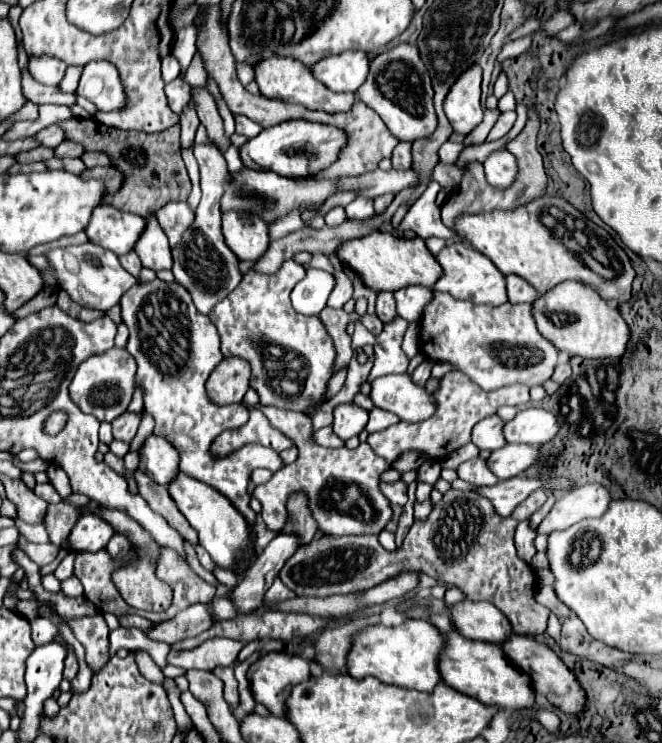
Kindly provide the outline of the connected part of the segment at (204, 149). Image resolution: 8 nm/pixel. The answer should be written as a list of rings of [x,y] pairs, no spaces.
[[[195,144],[193,148],[195,158],[201,168],[201,202],[195,208],[195,222],[183,232],[181,242],[171,248],[173,256],[173,276],[175,282],[181,282],[193,298],[195,308],[209,316],[211,310],[215,308],[217,302],[221,302],[227,294],[231,294],[239,282],[241,282],[241,272],[239,272],[239,260],[235,254],[225,246],[225,238],[221,232],[221,196],[225,188],[225,176],[227,176],[227,162],[219,154],[219,150],[213,144]]]

